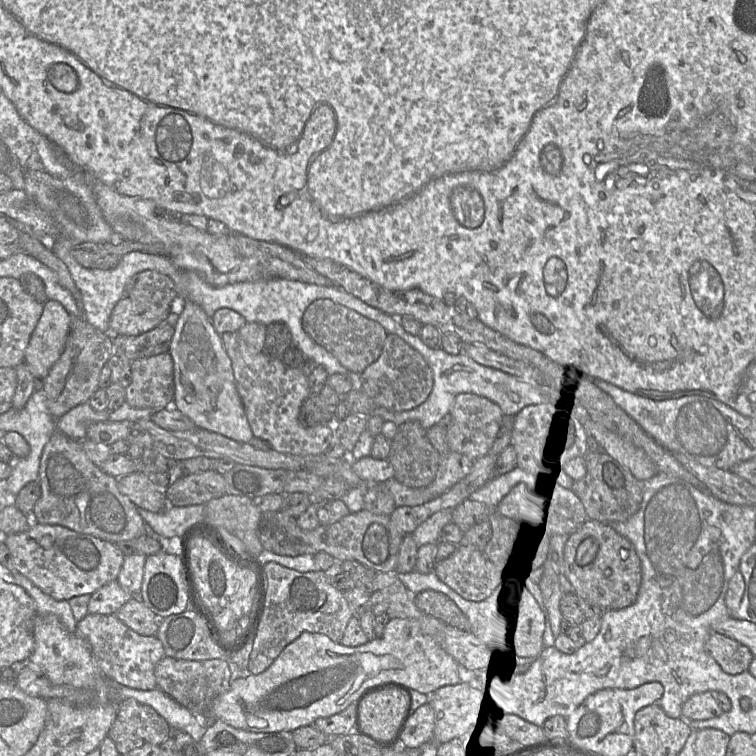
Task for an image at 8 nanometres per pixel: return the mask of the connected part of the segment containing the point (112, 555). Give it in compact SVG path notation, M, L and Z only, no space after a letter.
M37 523L24 532L7 535L4 543L11 553L16 571L55 600L68 601L75 596L93 594L103 585L117 580L124 561L124 554L116 544L92 535L75 532L60 525Z

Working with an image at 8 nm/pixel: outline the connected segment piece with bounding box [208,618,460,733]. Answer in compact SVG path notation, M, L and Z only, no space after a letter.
M393 618L385 626L381 638L370 639L357 647L335 643L321 633L303 632L282 650L267 670L258 675L245 673L236 678L229 688L212 702L208 714L211 718L250 732L292 732L301 726L313 724L317 718L337 714L352 703L357 706L362 696L375 688L396 685L430 695L441 687L459 683L459 664L431 636L423 633L419 620Z

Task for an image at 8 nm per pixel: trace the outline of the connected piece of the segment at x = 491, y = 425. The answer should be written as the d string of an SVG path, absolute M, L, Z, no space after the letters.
M459 393L455 397L451 415L452 421L447 430L449 448L474 461L487 455L502 424L503 412L500 407L483 396L472 393Z

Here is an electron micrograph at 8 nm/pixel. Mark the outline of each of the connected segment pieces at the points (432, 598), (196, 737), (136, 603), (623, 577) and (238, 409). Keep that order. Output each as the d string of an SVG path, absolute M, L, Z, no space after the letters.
M423 590L415 596L414 601L417 608L424 614L458 630L470 631L471 626L467 617L445 594L434 590Z
M126 686L115 688L118 701L133 698L141 704L152 707L166 720L172 730L186 732L197 743L203 737L206 726L199 723L200 713L191 712L159 688L154 690L137 690Z
M132 597L115 612L115 615L136 633L156 636L159 628L155 622L156 615L138 597Z
M587 520L568 538L564 547L563 573L579 599L604 611L632 605L642 581L641 561L632 543L610 525Z
M184 302L168 353L173 360L172 407L192 420L198 428L221 434L237 442L249 443L253 433L235 386L231 360L224 350L221 335L214 330L210 319L197 304Z

